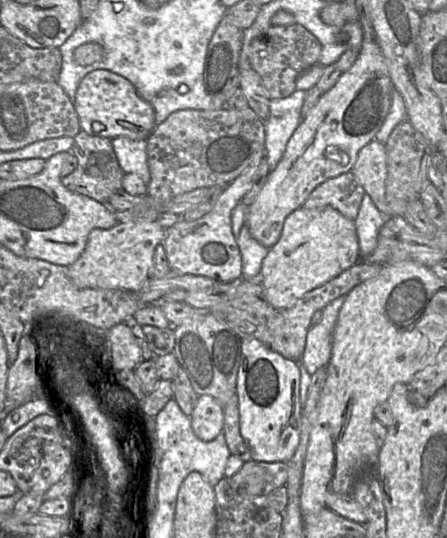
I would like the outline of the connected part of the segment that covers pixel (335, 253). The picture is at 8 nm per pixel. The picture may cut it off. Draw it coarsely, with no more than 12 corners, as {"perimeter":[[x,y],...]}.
{"perimeter":[[326,206],[285,219],[262,261],[278,310],[361,259],[355,220]]}

